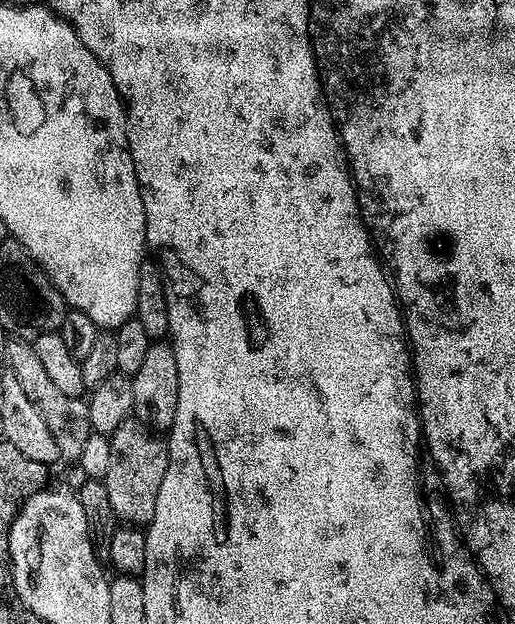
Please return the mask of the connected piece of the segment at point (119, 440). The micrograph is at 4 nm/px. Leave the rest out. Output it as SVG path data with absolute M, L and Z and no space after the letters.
M128 418L117 426L109 439L109 470L105 483L109 490L109 506L113 506L116 517L131 526L146 526L153 518L157 506L157 490L167 469L167 446L148 425L138 418Z

